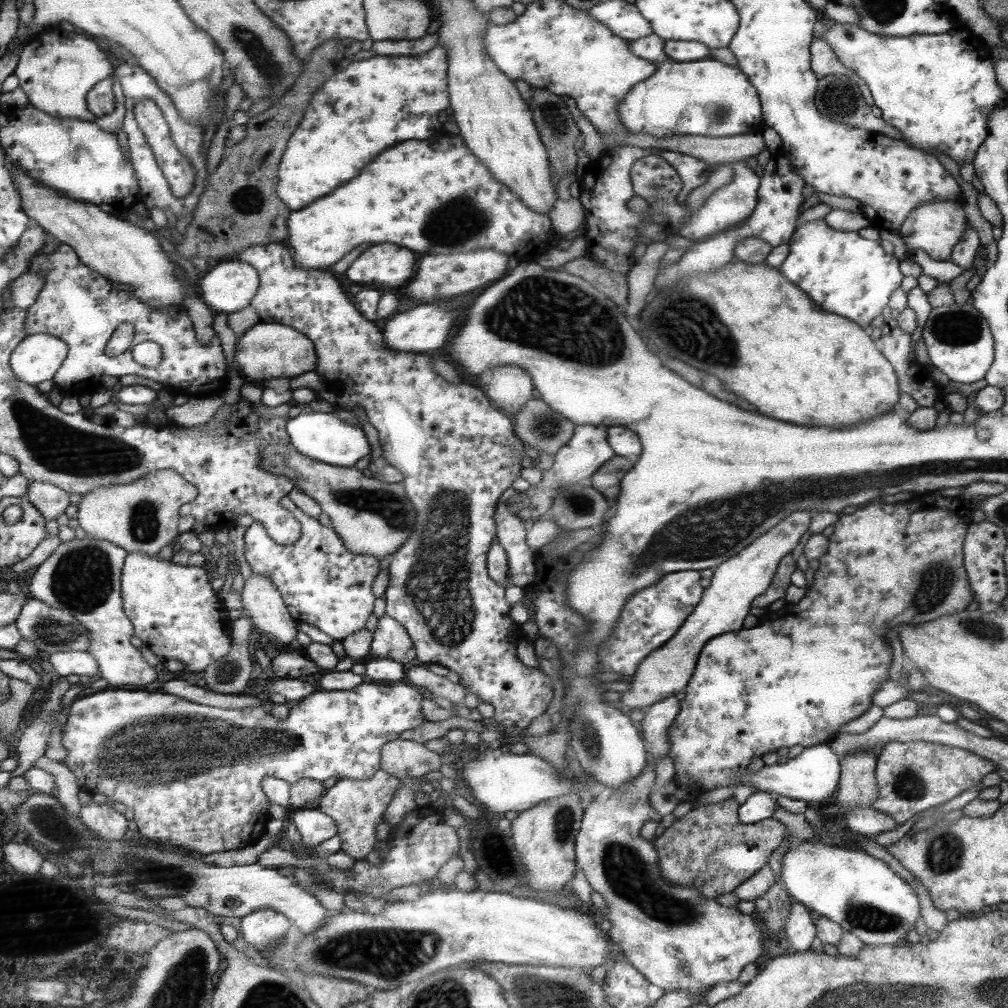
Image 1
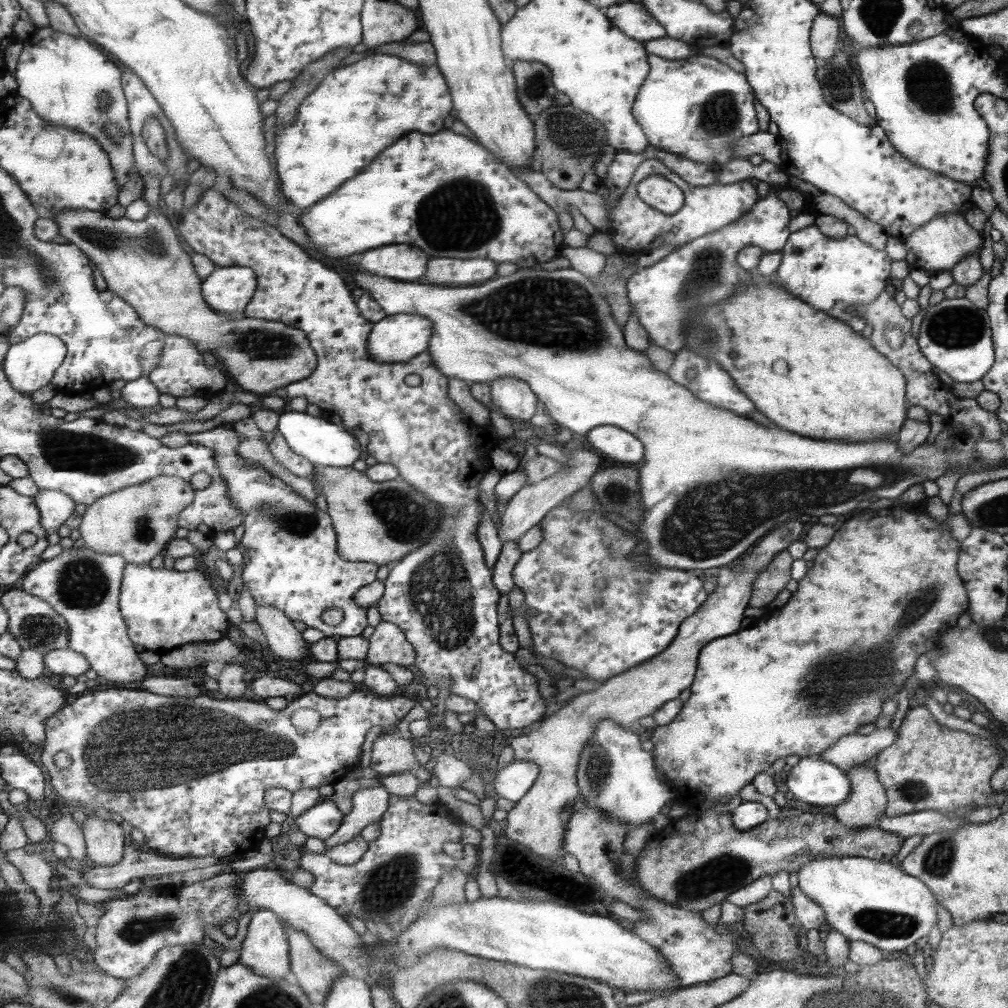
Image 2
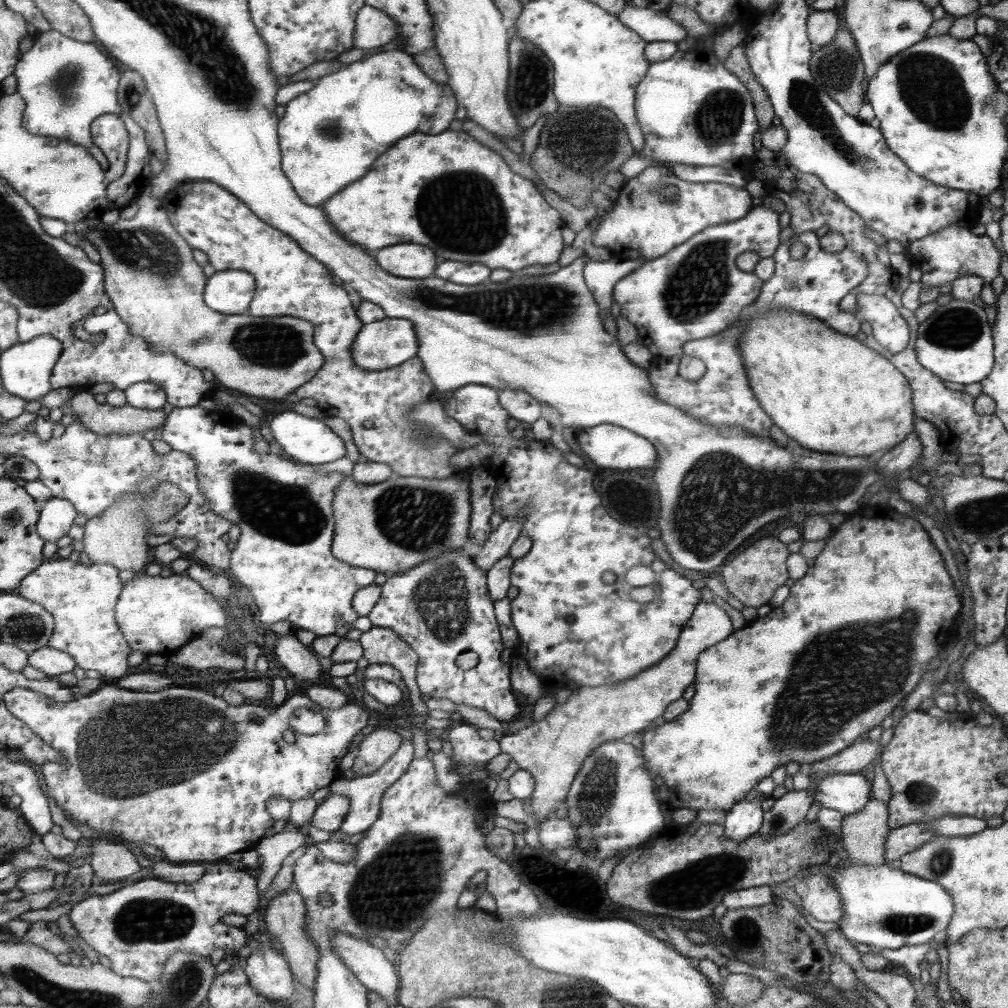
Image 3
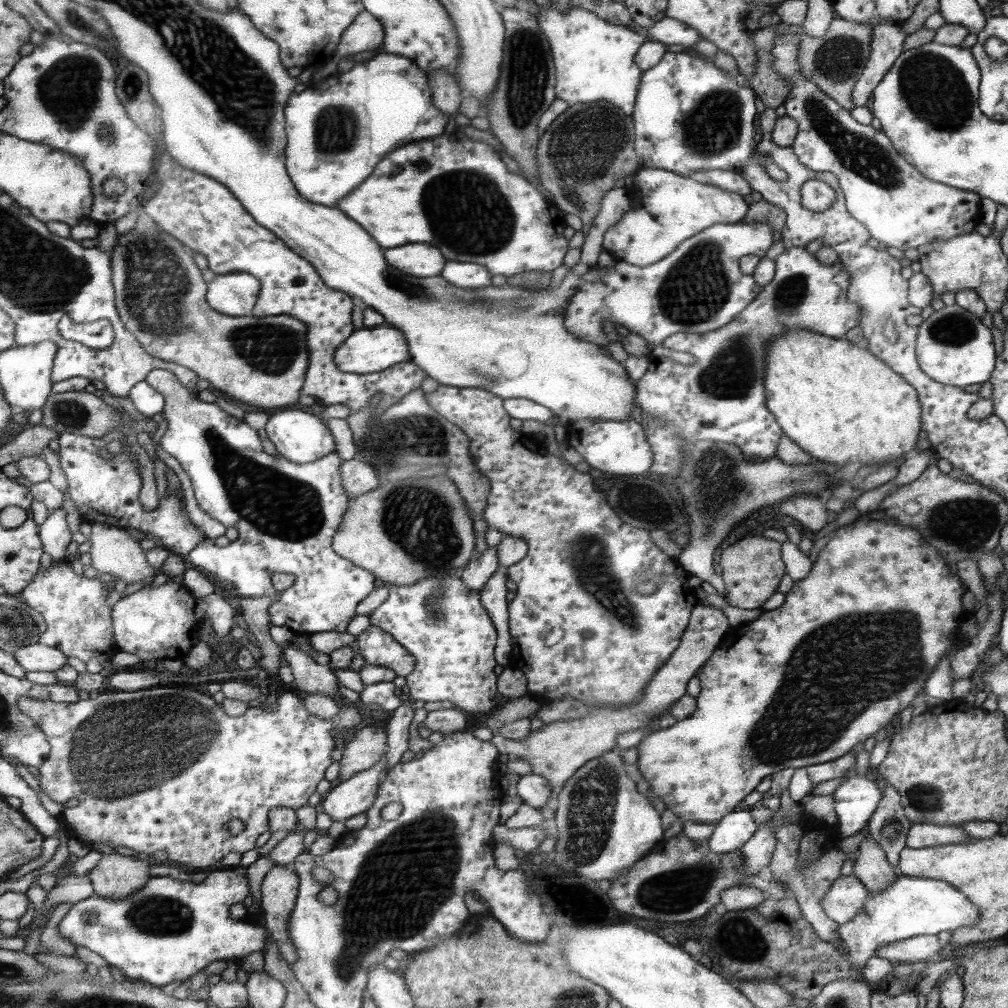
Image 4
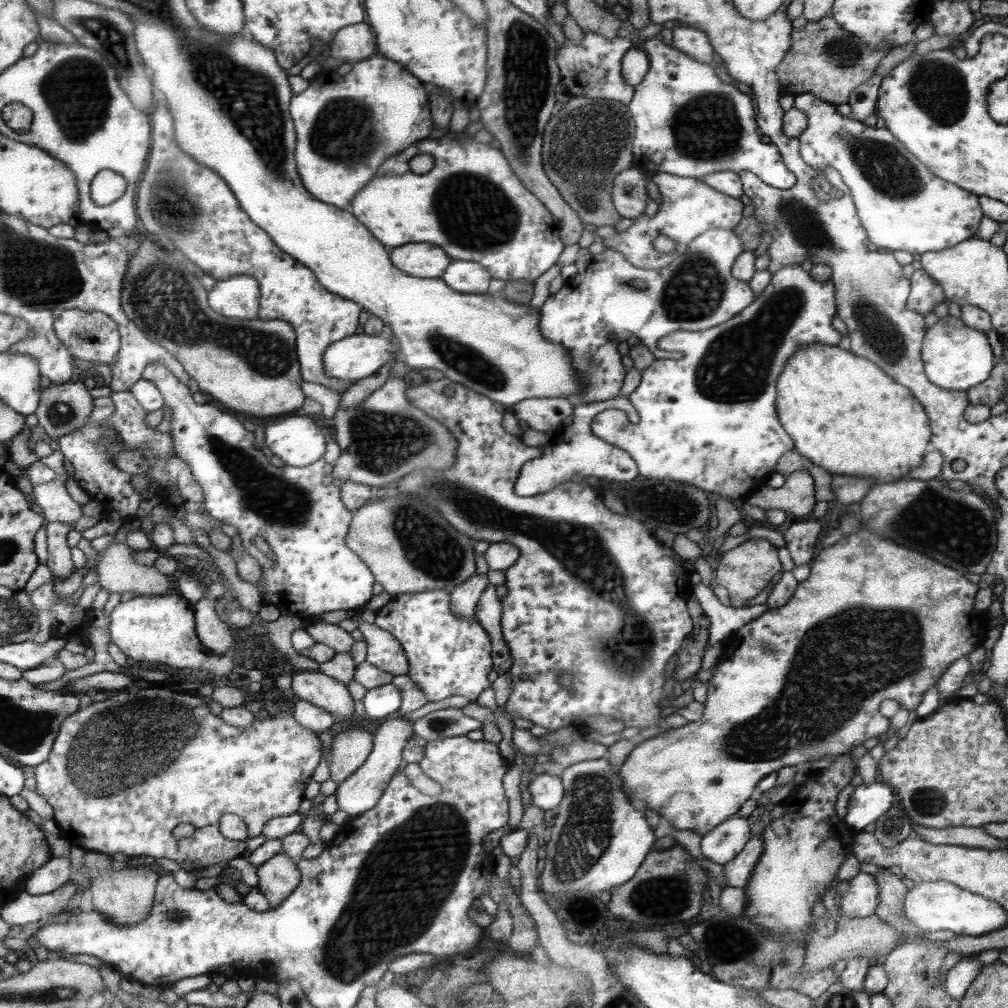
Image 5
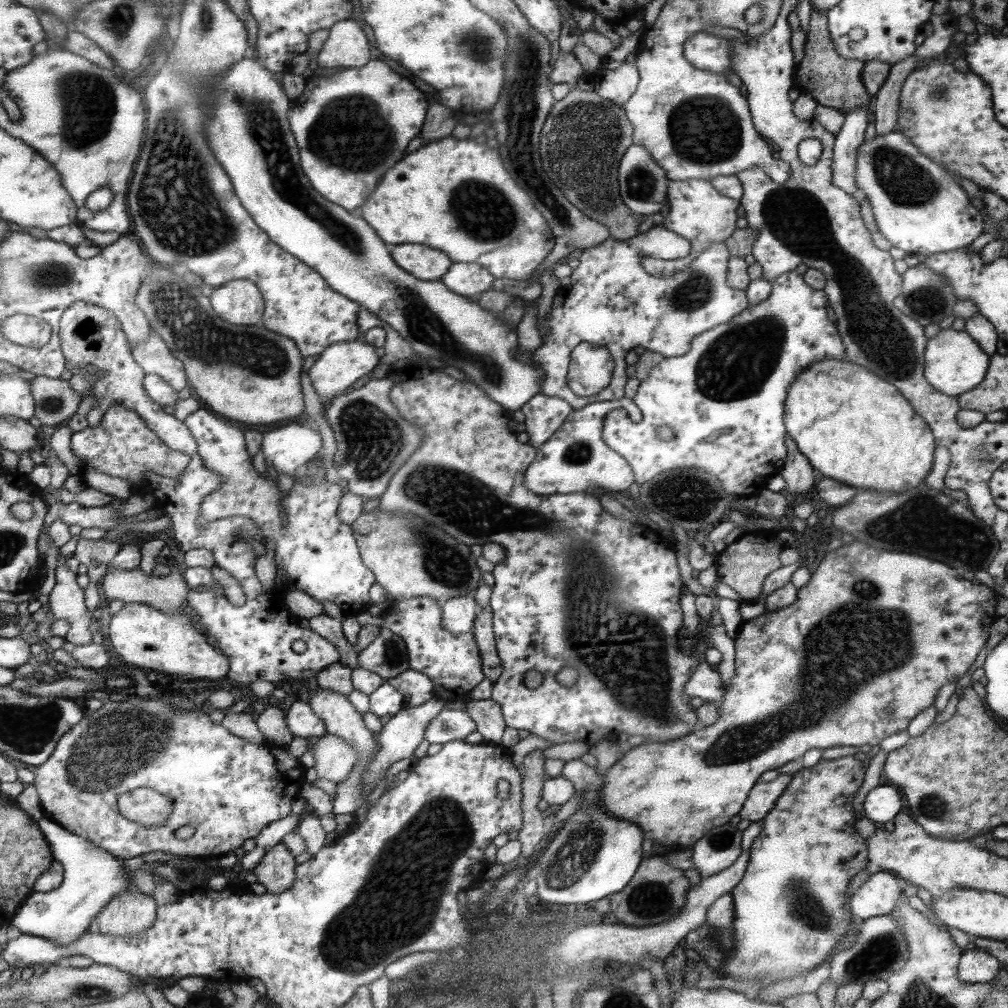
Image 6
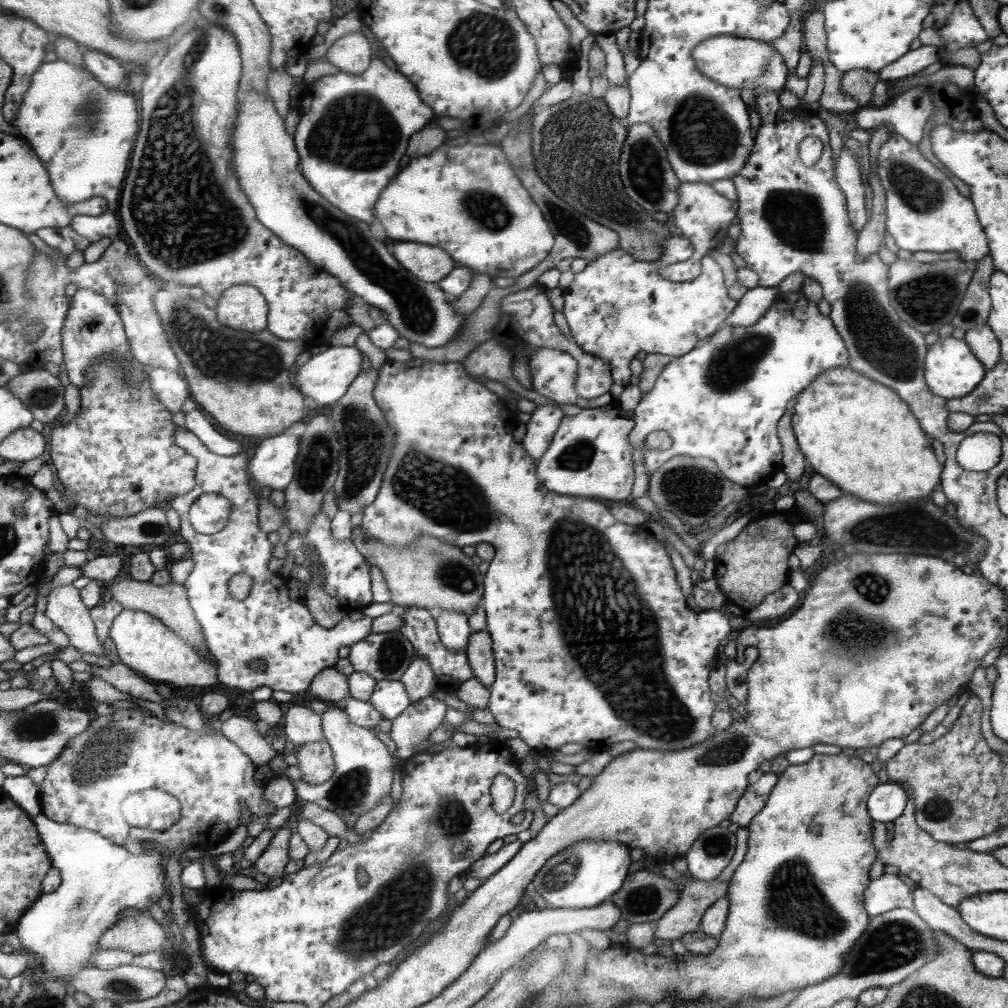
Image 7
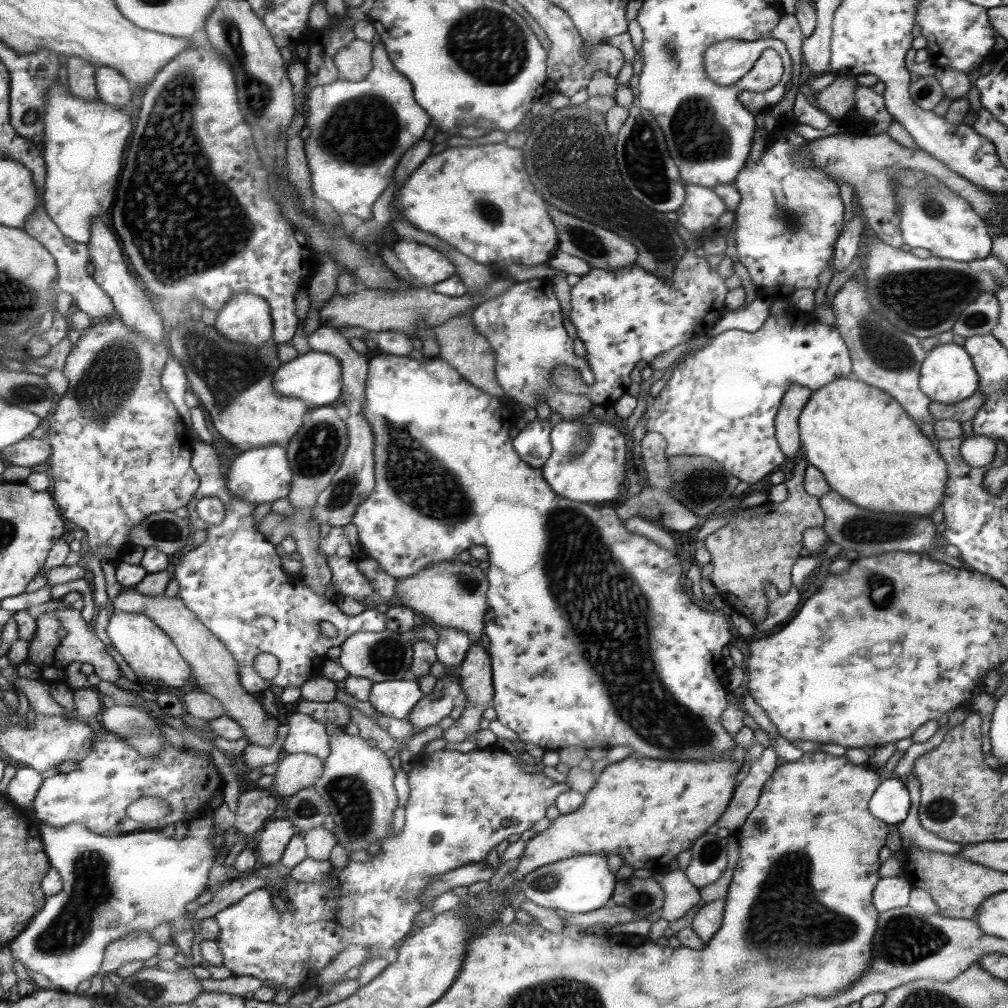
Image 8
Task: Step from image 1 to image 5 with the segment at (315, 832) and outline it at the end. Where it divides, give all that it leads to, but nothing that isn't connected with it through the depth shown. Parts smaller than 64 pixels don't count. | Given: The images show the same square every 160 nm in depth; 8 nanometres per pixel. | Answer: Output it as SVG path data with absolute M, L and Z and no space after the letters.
M401 716L387 719L378 726L373 733L372 748L363 764L336 787L334 795L339 810L352 818L375 806L391 777L397 773L397 768L401 764L401 750L411 740L412 734L414 734L412 724Z

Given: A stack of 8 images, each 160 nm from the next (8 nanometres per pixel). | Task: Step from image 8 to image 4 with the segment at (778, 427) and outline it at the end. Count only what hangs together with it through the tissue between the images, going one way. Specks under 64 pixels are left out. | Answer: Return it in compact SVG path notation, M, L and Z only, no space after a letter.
M801 494L801 496L791 496L789 500L779 504L779 508L789 518L794 518L805 528L817 532L823 528L825 520L827 520L827 512L823 502L815 496Z

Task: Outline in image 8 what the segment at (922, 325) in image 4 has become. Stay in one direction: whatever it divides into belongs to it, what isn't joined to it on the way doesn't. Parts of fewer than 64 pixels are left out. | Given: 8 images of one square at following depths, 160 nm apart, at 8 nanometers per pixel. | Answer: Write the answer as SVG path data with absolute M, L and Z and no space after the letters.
M953 343L940 344L929 350L927 358L923 360L918 384L931 401L939 404L955 404L969 398L978 390L978 375L966 349Z

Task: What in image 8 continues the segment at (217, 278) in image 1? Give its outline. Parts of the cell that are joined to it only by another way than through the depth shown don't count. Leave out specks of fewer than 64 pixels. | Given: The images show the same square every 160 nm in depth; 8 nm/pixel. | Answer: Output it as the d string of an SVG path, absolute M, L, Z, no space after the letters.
M245 292L230 298L217 312L214 322L215 328L235 344L246 344L255 349L271 341L270 305L260 296Z

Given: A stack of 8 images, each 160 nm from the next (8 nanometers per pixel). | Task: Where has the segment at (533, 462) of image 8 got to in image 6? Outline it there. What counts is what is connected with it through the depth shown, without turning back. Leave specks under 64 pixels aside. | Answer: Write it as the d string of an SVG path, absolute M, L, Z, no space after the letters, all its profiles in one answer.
M539 392L523 404L520 410L524 414L524 432L529 436L527 443L537 450L562 427L573 408L559 397L543 396Z

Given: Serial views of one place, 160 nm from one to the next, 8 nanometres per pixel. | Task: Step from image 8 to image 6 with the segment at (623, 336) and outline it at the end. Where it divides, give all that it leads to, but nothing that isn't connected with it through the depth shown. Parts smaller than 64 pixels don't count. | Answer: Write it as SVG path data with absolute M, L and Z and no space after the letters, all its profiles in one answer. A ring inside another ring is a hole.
M653 226L644 233L638 233L637 236L627 240L615 240L613 237L607 237L601 244L597 246L587 248L583 250L580 257L578 258L578 265L575 270L571 271L569 275L570 282L566 287L559 287L557 294L553 297L553 302L548 314L544 316L544 322L551 328L549 335L543 335L539 332L540 337L542 338L542 345L539 348L536 348L532 352L533 359L537 361L539 367L542 369L542 382L541 382L541 393L543 396L555 396L559 397L561 400L567 401L567 404L570 404L573 410L585 407L587 404L594 402L605 402L610 400L617 400L625 396L625 386L627 382L627 376L625 375L625 354L629 350L633 350L635 346L642 346L645 350L656 352L664 356L664 358L674 357L674 356L683 356L687 351L690 350L690 343L696 338L697 335L701 335L702 332L709 331L710 328L717 327L718 325L725 324L729 320L733 319L735 315L738 315L740 312L743 312L748 307L748 302L746 299L746 292L743 290L735 290L725 284L725 264L727 262L728 256L730 255L729 248L726 247L722 242L716 242L715 244L710 244L709 248L705 248L699 256L693 261L689 266L684 266L683 270L672 274L669 277L656 277L651 276L650 273L646 272L646 269L642 267L642 258L652 258L652 259L661 259L664 261L672 261L677 259L685 258L689 254L690 244L688 240L677 236L675 232L667 230L666 228L660 226ZM589 343L595 344L607 349L607 352L612 356L614 360L614 369L612 370L611 382L607 385L607 388L604 388L602 391L599 391L597 394L591 394L587 396L577 396L571 394L567 388L565 388L565 372L567 372L567 362L569 362L569 354L573 354L571 350L579 346L580 344Z

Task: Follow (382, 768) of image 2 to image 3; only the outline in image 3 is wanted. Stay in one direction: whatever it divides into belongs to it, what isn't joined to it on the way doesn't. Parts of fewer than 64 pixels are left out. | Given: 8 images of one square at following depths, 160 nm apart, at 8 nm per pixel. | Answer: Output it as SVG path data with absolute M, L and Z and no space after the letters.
M385 728L368 732L356 748L352 770L355 777L377 770L399 748L400 736Z

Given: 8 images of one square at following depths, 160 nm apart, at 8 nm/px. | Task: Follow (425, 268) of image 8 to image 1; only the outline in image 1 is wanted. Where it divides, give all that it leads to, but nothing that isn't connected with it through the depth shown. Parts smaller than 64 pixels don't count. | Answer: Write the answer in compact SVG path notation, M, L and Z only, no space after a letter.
M377 244L367 248L347 270L345 276L351 282L377 289L407 285L412 278L415 255L396 244Z

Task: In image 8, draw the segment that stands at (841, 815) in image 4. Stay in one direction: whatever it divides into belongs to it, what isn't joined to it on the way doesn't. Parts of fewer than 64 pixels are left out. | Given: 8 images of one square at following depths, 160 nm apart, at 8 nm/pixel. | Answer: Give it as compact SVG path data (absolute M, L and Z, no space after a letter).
M899 778L883 779L870 798L871 816L885 824L896 825L906 819L907 810L909 810L909 796L903 782L899 782Z

